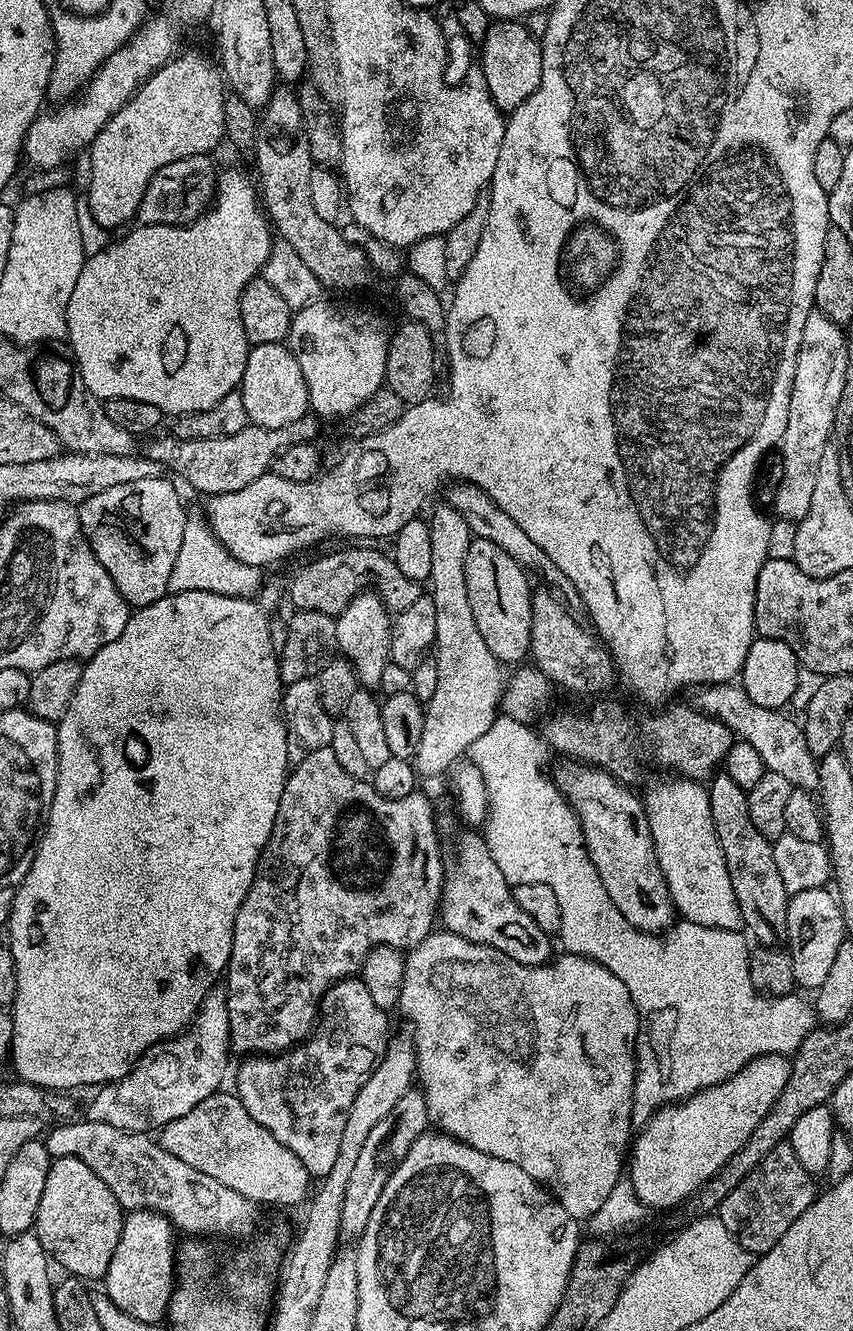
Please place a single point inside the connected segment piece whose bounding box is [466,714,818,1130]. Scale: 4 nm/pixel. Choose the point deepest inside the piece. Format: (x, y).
(701, 1019)

